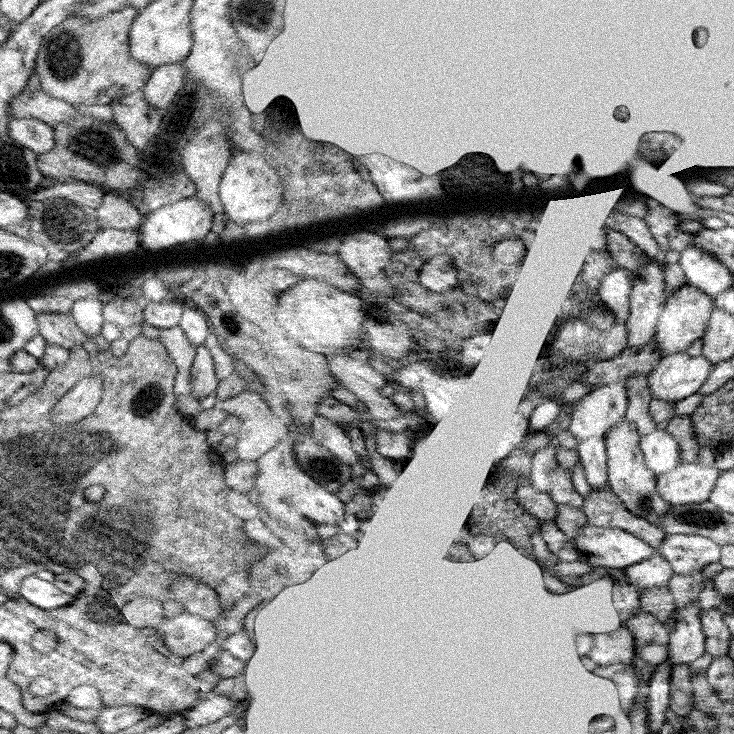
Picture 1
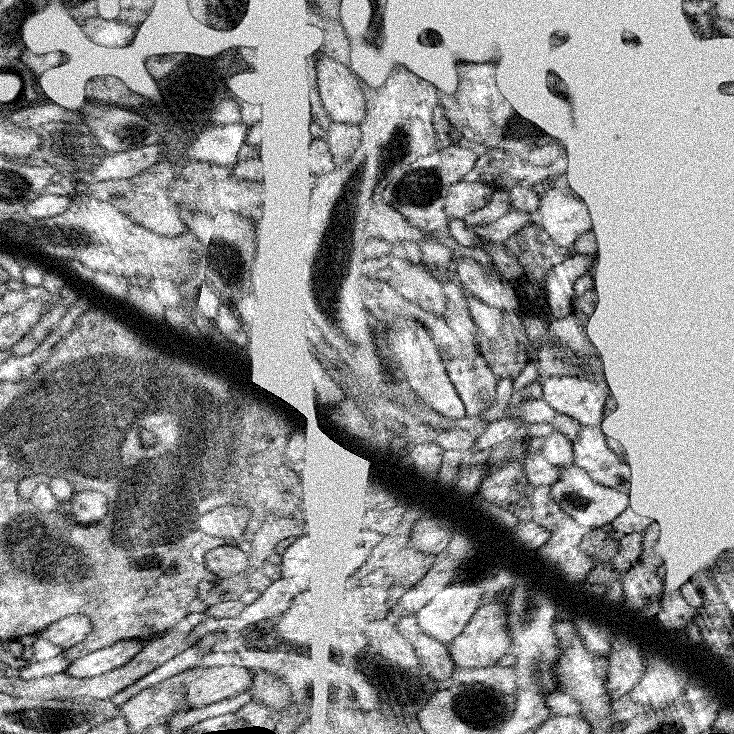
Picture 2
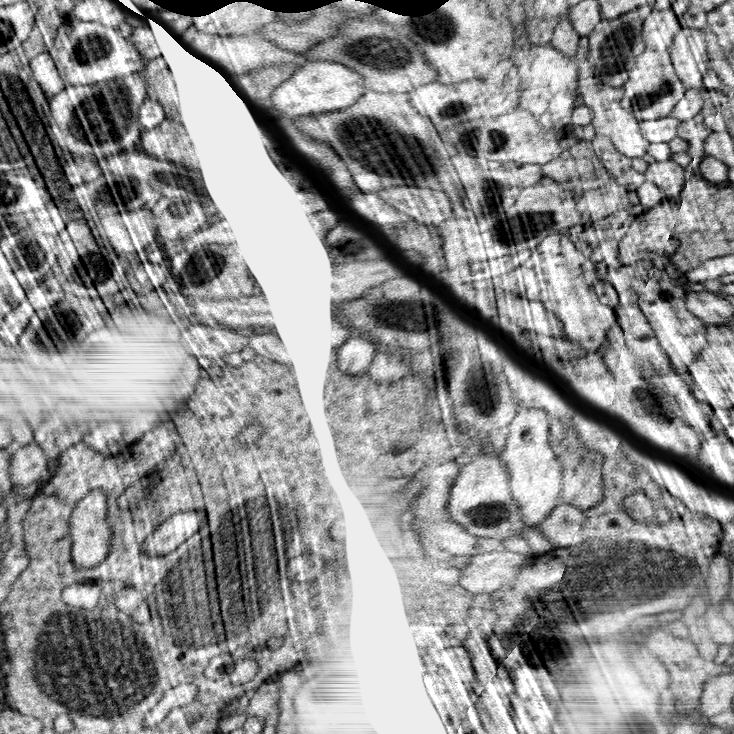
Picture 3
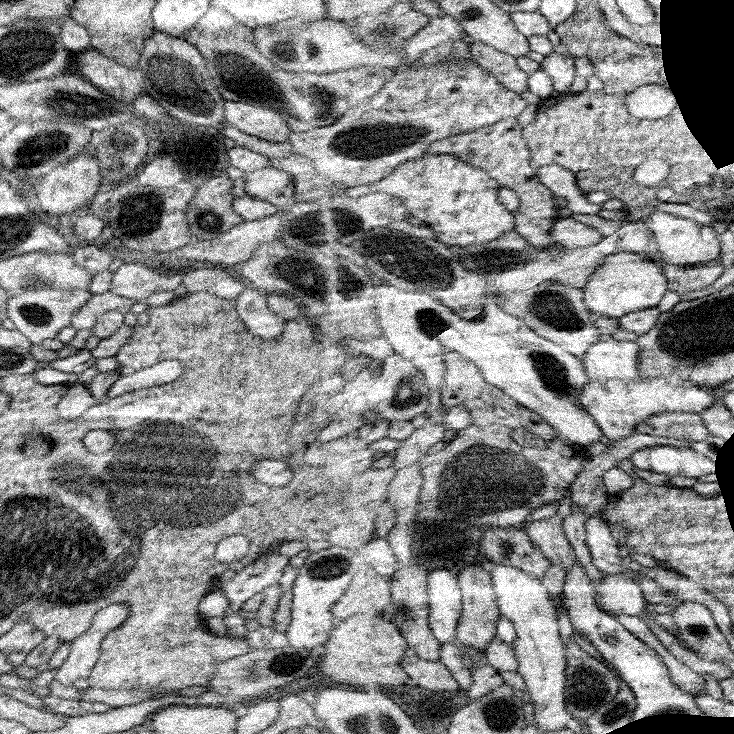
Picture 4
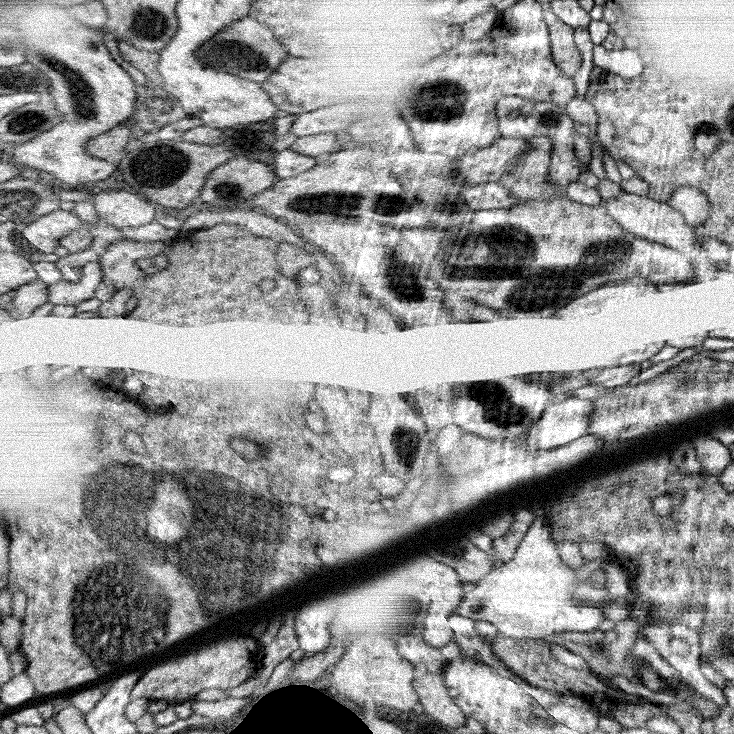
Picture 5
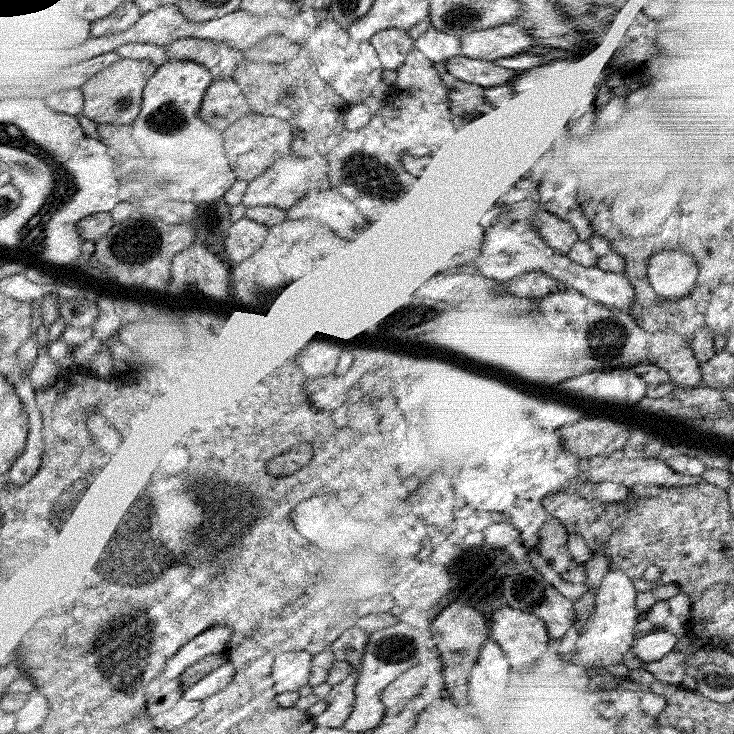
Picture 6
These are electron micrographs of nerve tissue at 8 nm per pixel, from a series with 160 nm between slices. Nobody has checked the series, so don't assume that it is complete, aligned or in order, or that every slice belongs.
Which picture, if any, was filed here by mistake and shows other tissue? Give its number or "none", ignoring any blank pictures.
none

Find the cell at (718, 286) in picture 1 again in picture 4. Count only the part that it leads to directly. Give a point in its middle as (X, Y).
(685, 242)

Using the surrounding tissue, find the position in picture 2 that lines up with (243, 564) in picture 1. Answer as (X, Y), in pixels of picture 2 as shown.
(292, 508)

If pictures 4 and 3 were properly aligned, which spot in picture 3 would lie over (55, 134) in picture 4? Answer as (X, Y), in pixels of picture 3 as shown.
(122, 201)

